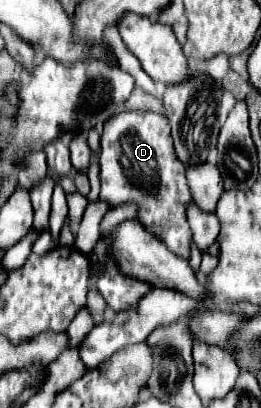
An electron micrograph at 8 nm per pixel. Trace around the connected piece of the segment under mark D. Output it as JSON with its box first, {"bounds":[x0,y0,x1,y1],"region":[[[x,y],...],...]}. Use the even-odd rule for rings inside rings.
{"bounds":[100,111,192,259],"region":[[[128,111],[118,113],[106,123],[100,153],[100,201],[106,201],[110,207],[136,203],[136,219],[146,231],[160,239],[174,255],[190,259],[192,231],[186,221],[186,209],[192,203],[192,193],[186,183],[184,167],[174,155],[170,125],[164,115]],[[142,185],[150,185],[150,189]]]}

